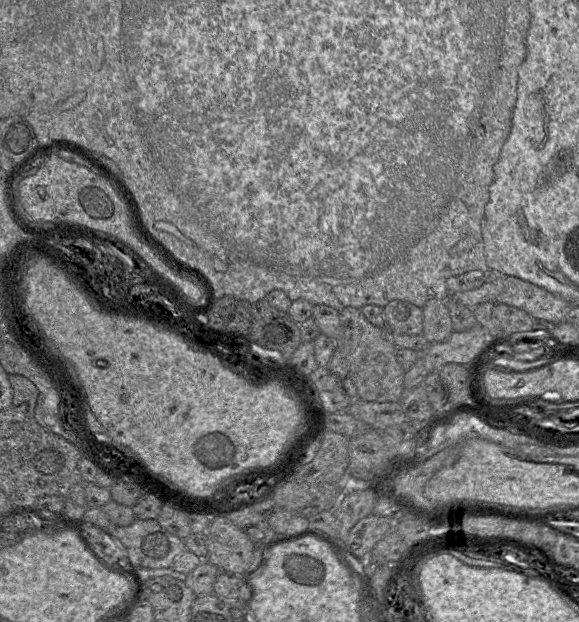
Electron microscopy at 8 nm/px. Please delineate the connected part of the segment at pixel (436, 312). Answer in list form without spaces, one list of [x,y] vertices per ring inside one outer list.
[[[431,299],[423,309],[423,333],[429,343],[446,340],[453,332],[452,321],[445,301]]]

